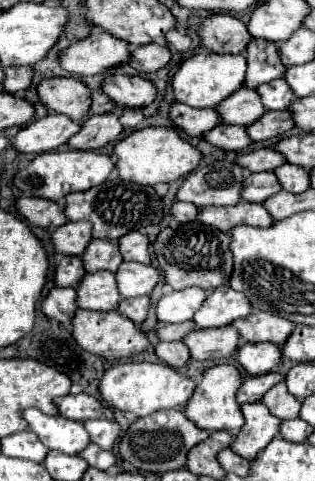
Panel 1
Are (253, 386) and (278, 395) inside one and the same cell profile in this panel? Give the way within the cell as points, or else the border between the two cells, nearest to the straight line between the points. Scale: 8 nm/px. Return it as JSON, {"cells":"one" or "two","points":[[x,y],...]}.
{"cells":"two","points":[[260,402],[260,399],[272,387],[274,387],[274,385],[277,385],[280,381],[285,380]]}

